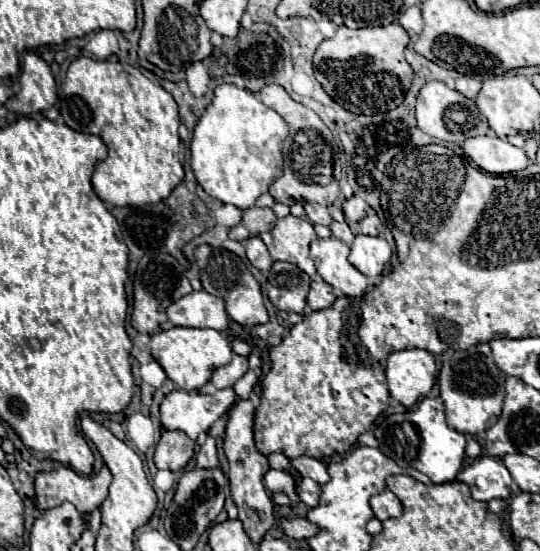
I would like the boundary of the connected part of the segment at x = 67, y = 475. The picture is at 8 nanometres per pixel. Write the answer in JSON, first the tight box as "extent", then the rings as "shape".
{"extent":[35,467,113,519],"shape":[[[61,467],[57,471],[51,471],[51,473],[39,473],[37,479],[35,479],[35,495],[37,495],[37,503],[39,503],[39,511],[45,511],[45,509],[53,509],[65,501],[71,501],[85,519],[91,517],[91,513],[95,509],[99,509],[103,505],[103,501],[107,499],[109,495],[109,485],[113,481],[113,475],[107,467],[103,467],[99,473],[93,473],[93,475],[79,475],[75,473],[71,467]]]}

